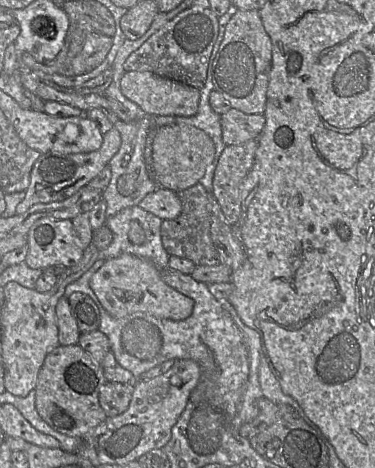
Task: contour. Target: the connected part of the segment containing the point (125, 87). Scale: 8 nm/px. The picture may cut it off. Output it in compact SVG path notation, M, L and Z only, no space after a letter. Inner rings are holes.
M148 71L125 72L121 78L120 88L126 98L137 104L150 116L191 117L196 115L199 108L199 89Z

